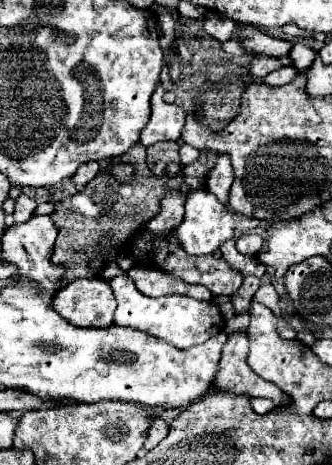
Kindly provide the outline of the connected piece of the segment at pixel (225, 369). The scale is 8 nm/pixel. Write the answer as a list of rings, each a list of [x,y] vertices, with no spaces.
[[[234,332],[228,336],[224,350],[222,350],[222,360],[220,368],[214,378],[214,386],[220,390],[230,390],[238,394],[250,394],[250,396],[260,396],[260,398],[270,398],[276,406],[286,404],[290,396],[282,392],[278,386],[264,382],[260,376],[256,376],[248,364],[248,334],[246,332]]]

